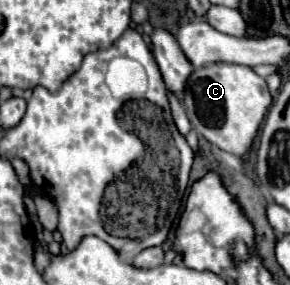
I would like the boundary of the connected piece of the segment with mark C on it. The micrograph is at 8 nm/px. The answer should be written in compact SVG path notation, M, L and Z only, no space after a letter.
M211 63L193 69L183 91L183 105L191 127L209 143L243 159L247 157L251 141L271 105L271 99L273 97L267 89L265 79L251 67L235 63Z

